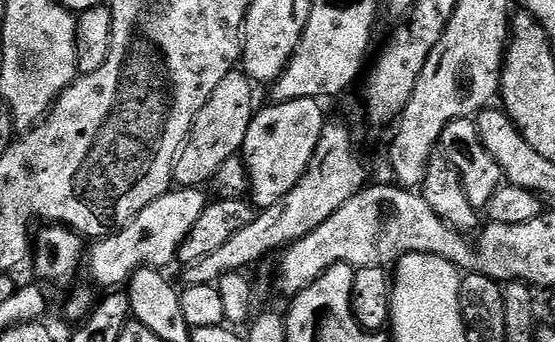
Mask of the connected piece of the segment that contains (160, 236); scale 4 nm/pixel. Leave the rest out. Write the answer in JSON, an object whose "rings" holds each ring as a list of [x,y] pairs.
{"rings":[[[180,188],[156,198],[136,218],[132,218],[127,224],[110,233],[109,236],[101,237],[91,250],[86,254],[86,267],[91,278],[102,287],[102,290],[114,290],[125,285],[130,276],[140,268],[165,269],[165,264],[175,263],[178,260],[178,251],[196,224],[196,218],[204,214],[208,197],[202,188]]]}

